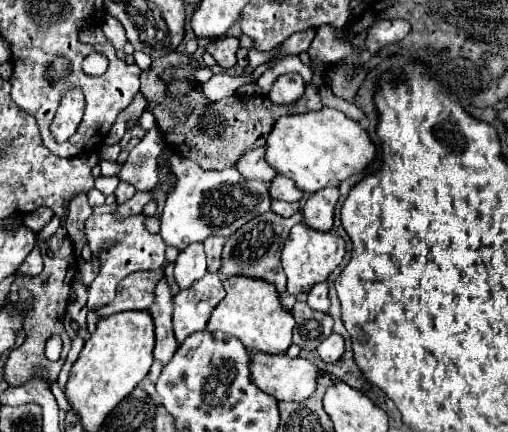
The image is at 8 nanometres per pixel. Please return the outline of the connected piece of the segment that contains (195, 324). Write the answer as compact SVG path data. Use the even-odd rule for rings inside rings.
M207 273L203 279L195 281L189 289L175 295L173 311L173 331L179 343L183 343L191 333L205 329L211 311L223 299L225 289L219 275Z

